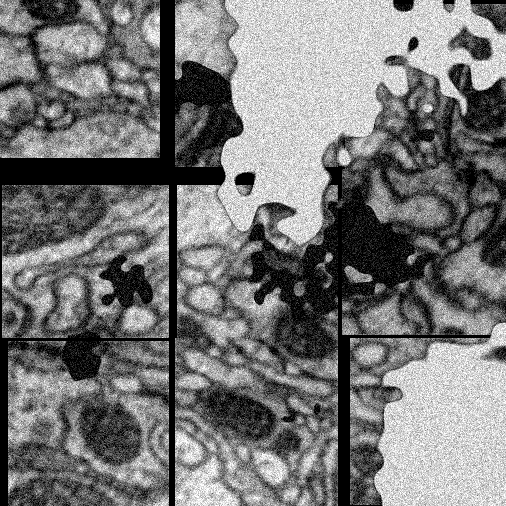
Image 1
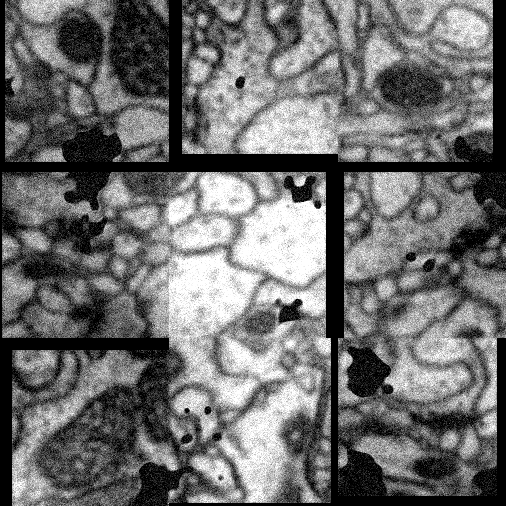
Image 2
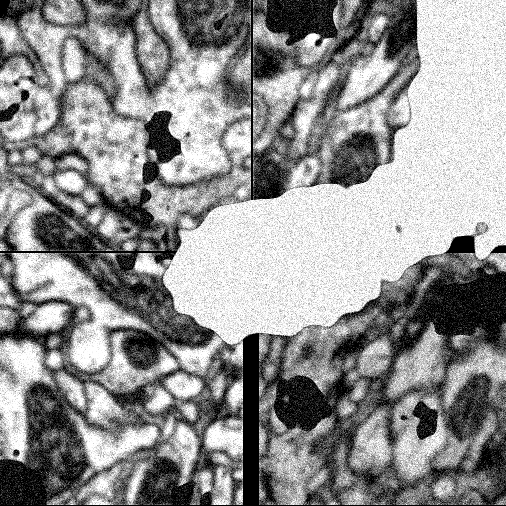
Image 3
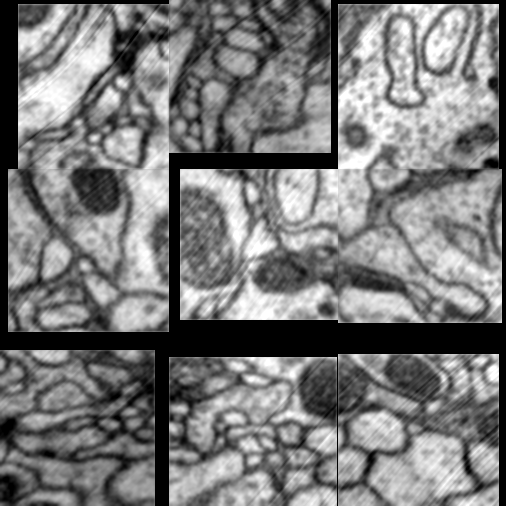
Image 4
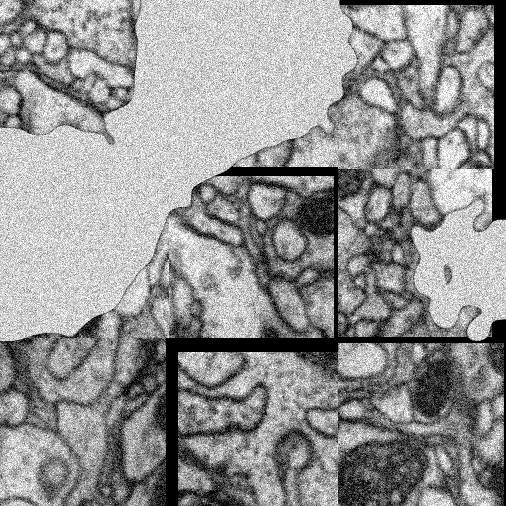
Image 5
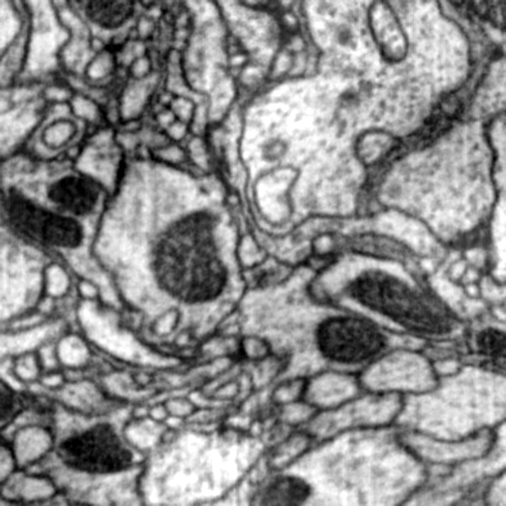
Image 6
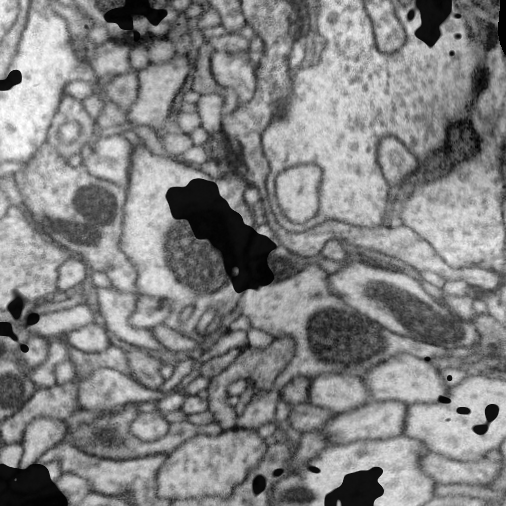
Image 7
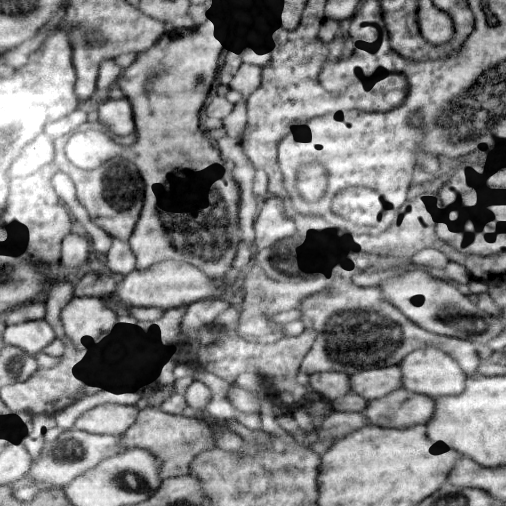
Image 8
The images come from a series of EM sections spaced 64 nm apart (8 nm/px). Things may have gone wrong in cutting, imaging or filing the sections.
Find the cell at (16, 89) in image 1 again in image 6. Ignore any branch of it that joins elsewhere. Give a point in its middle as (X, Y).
(177, 407)

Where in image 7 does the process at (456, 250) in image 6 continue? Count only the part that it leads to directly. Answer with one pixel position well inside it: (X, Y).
(462, 305)

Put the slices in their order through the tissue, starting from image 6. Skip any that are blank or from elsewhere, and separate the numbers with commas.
6, 7, 4, 5, 8, 2, 3, 1

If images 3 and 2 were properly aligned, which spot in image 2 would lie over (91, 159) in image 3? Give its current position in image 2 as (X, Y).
(224, 71)

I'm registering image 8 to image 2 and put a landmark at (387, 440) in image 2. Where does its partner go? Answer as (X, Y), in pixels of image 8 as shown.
(437, 293)

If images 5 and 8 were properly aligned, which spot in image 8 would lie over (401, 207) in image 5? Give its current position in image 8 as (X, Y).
(324, 406)

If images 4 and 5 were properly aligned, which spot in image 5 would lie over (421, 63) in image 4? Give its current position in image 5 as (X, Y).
(220, 388)

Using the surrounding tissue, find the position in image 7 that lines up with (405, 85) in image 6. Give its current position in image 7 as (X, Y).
(404, 79)

